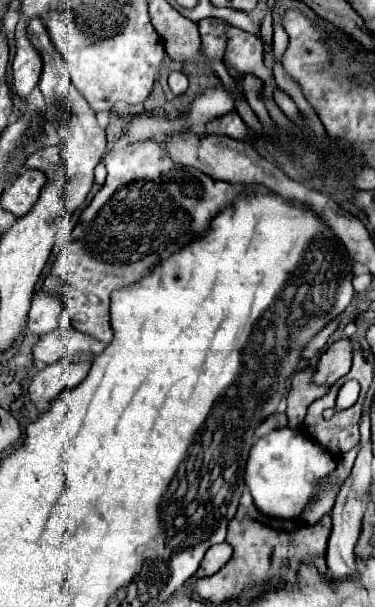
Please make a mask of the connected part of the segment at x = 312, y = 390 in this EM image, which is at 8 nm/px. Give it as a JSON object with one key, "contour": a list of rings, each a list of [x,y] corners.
{"contour":[[[304,368],[292,376],[292,390],[286,398],[286,416],[290,428],[300,428],[308,407],[330,390],[326,384],[316,384],[312,380],[312,372],[314,368]]]}

